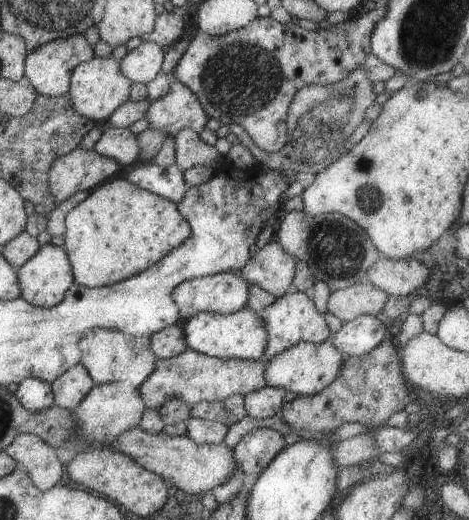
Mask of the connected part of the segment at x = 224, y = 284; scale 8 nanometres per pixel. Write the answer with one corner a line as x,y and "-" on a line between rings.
234,270
183,281
174,286
170,297
178,308
180,321
183,322
198,312
222,315
237,312
246,306
246,295
248,295
246,287
246,281
241,277
239,270

